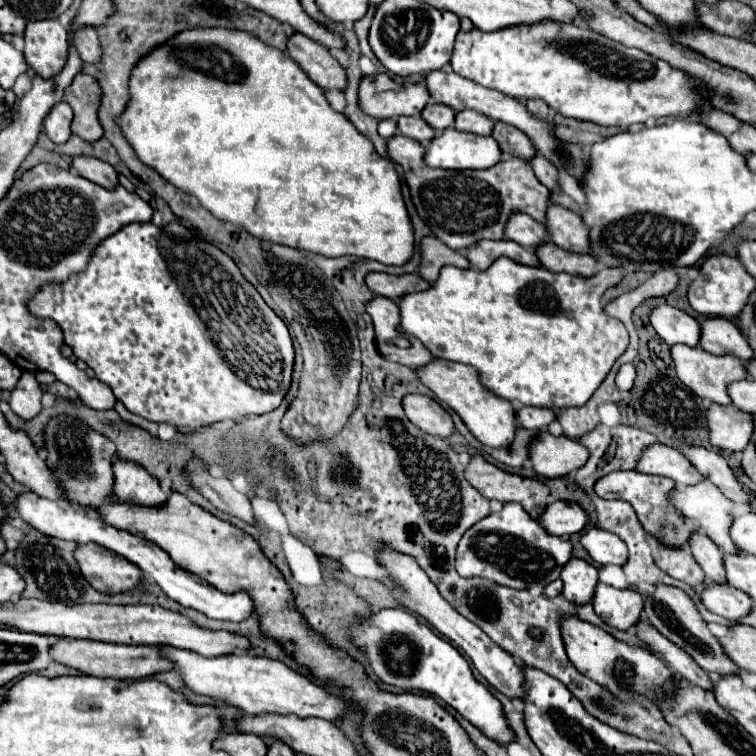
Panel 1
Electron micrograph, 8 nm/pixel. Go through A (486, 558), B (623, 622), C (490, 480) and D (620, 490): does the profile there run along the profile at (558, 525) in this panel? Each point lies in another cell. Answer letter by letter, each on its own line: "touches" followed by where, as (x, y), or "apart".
A: touches (550, 532)
B: apart
C: touches (543, 510)
D: apart

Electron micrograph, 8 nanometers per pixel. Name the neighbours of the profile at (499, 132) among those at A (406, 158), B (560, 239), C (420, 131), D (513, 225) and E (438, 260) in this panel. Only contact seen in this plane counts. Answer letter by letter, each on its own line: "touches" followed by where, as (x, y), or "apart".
A: touches (521, 158)
B: apart
C: apart
D: apart
E: apart

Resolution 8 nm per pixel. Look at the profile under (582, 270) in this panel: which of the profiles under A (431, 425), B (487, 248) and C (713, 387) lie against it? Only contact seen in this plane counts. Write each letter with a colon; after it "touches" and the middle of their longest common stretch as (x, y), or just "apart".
A: apart
B: touches (537, 257)
C: apart

